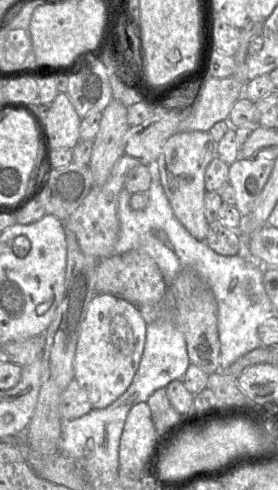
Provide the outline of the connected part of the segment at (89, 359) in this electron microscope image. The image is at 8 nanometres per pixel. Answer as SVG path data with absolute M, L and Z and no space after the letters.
M96 294L81 327L75 358L75 379L87 391L93 409L106 408L130 386L139 368L147 323L133 303L111 294Z

